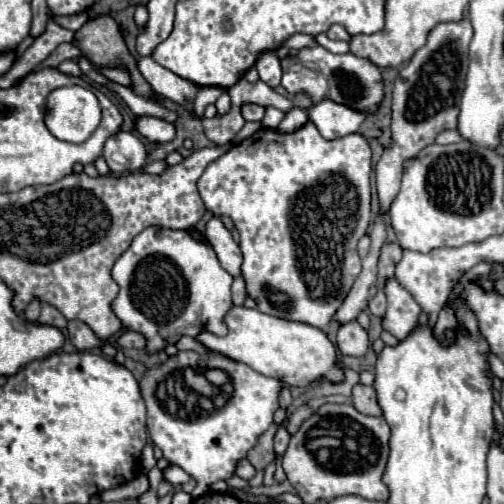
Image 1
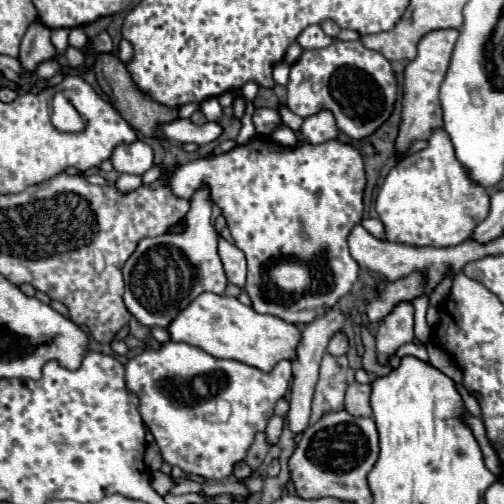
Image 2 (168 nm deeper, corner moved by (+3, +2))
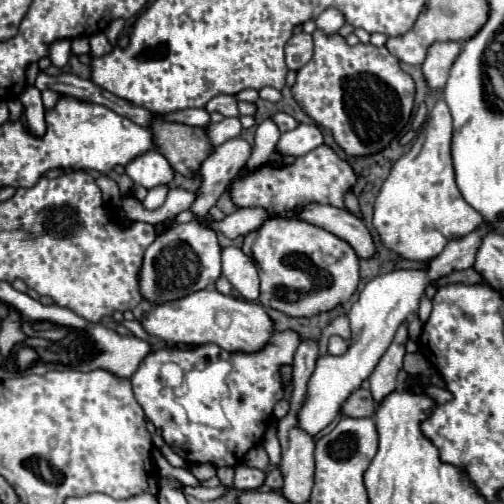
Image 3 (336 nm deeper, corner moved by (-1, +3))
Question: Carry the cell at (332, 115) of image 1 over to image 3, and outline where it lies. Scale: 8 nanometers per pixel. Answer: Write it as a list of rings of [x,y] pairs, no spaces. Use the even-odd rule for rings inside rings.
[[[300,123],[296,129],[286,131],[280,135],[278,143],[276,143],[276,151],[286,157],[286,155],[306,155],[308,151],[316,149],[318,145],[322,145],[322,133],[316,125],[304,125]]]

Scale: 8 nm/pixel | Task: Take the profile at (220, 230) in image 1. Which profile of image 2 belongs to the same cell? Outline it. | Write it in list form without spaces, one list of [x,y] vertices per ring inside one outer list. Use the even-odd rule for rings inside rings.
[[[220,236],[218,238],[218,254],[222,258],[228,280],[232,284],[244,288],[244,282],[246,282],[246,258],[244,258],[244,252],[238,250],[232,242],[228,242],[228,240],[224,240]]]

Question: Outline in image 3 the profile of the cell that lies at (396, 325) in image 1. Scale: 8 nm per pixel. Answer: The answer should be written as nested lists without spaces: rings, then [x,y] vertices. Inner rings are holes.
[[[402,323],[398,327],[398,333],[382,359],[378,361],[374,373],[370,375],[370,393],[376,403],[382,403],[386,395],[390,395],[396,389],[396,375],[402,369],[402,359],[404,359],[404,345],[408,341],[408,325]]]

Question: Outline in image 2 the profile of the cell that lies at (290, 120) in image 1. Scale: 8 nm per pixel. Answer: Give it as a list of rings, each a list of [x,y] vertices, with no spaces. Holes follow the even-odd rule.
[[[282,122],[282,124],[272,132],[272,140],[278,142],[278,144],[282,144],[282,146],[296,146],[296,144],[298,144],[294,132],[292,132],[290,126],[284,124],[284,122]]]

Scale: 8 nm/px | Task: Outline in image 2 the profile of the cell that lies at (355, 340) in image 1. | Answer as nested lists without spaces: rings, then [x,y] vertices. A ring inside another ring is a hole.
[[[338,332],[332,336],[330,344],[328,344],[328,352],[332,356],[346,356],[350,352],[350,342],[348,342],[348,336],[344,332]]]

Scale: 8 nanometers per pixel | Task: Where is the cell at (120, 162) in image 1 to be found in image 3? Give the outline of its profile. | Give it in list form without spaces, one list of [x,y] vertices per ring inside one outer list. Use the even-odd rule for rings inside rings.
[[[146,151],[146,153],[138,155],[134,161],[130,161],[130,163],[126,165],[126,173],[128,173],[128,177],[134,181],[134,185],[142,185],[144,189],[154,189],[154,187],[158,187],[158,185],[170,185],[172,179],[174,179],[174,169],[172,169],[172,165],[170,165],[168,159],[166,159],[162,153],[158,153],[158,151]]]

